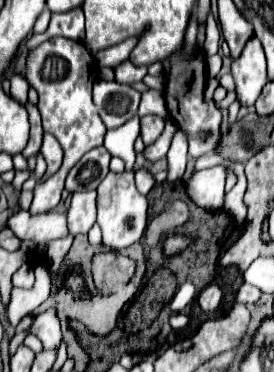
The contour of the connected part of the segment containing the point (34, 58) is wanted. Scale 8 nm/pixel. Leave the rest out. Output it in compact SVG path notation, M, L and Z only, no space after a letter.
M54 37L38 45L26 63L26 79L38 91L38 109L42 115L42 127L46 133L52 133L64 149L64 161L60 169L48 177L42 185L36 185L34 199L30 205L30 215L42 215L52 211L60 203L60 195L64 191L64 179L74 163L94 147L104 143L106 127L92 103L92 85L98 77L96 61L90 51L80 41L72 41L66 37Z

